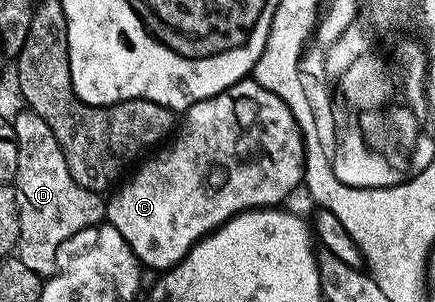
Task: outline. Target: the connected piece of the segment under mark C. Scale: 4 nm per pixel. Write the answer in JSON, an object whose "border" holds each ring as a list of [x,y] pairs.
{"border":[[[254,77],[245,78],[240,83],[235,83],[229,89],[225,89],[208,99],[197,101],[193,106],[188,107],[181,119],[181,129],[176,130],[170,142],[160,146],[154,152],[154,155],[155,159],[144,158],[134,168],[134,171],[136,170],[135,176],[120,189],[119,199],[108,198],[106,200],[105,219],[106,222],[112,223],[115,226],[117,233],[121,233],[121,237],[125,237],[125,241],[131,246],[137,258],[139,258],[140,264],[144,268],[152,267],[155,273],[162,273],[168,271],[170,267],[177,266],[194,249],[200,239],[210,235],[222,223],[229,222],[232,217],[241,214],[242,211],[254,211],[256,207],[279,207],[282,204],[282,199],[289,198],[291,190],[303,183],[303,177],[299,174],[299,168],[301,168],[299,137],[296,135],[295,125],[291,121],[291,116],[287,113],[287,107],[283,107],[283,101],[280,98],[276,98],[275,94],[269,94],[269,89],[257,85]]]}

